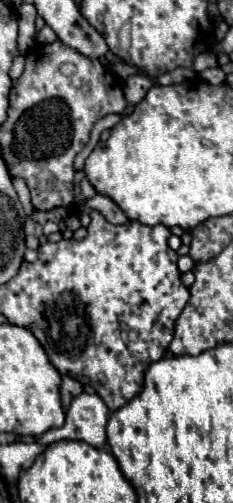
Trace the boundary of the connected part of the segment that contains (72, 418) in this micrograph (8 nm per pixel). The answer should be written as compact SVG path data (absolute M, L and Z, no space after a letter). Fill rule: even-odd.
M82 392L72 400L64 426L36 436L36 442L48 446L56 440L84 440L96 448L102 448L106 442L106 422L108 408L102 398L98 394Z

